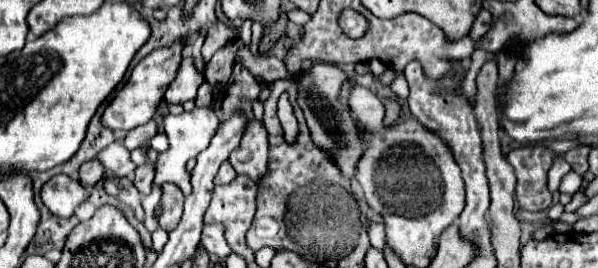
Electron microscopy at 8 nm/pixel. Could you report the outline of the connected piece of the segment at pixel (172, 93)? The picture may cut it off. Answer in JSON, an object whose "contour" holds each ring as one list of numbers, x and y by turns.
{"contour":[[184,57,174,81,166,89,166,101,170,103,186,103,190,99,196,99,198,87,204,83,204,75,196,69,192,57]]}

